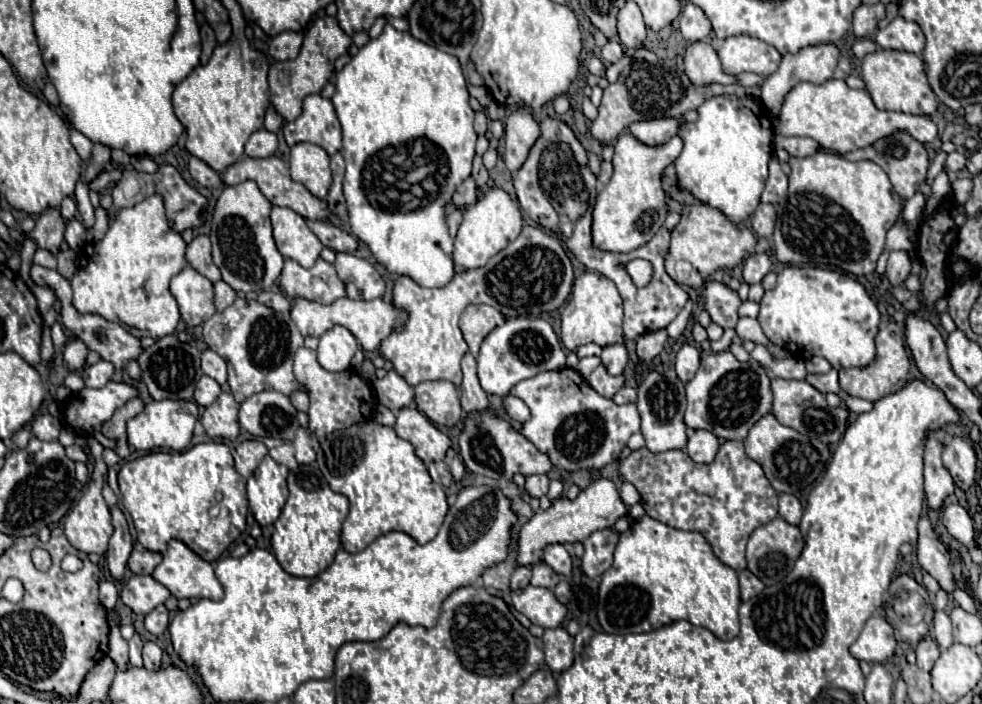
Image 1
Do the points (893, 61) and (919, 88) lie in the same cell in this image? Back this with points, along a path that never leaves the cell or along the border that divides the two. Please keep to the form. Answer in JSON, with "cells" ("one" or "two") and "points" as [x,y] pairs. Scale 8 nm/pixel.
{"cells":"one","points":[[908,82]]}

